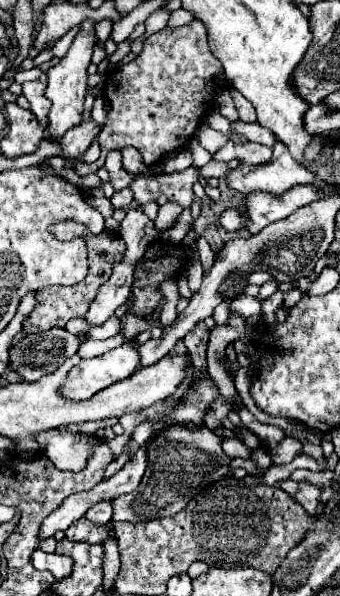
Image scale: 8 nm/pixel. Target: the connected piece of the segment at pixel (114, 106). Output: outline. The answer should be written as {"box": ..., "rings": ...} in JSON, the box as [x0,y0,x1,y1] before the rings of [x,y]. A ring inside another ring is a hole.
{"box":[75,19,221,175],"rings":[[[193,19],[187,25],[175,27],[175,29],[161,29],[155,35],[147,37],[143,51],[127,65],[121,69],[113,71],[107,81],[105,81],[105,99],[109,103],[109,117],[107,123],[103,125],[99,139],[101,139],[101,157],[95,163],[75,163],[75,169],[79,175],[87,175],[91,171],[97,171],[99,167],[105,165],[105,157],[113,149],[123,149],[123,147],[135,147],[141,151],[143,161],[147,165],[153,165],[161,161],[171,151],[187,147],[191,137],[195,135],[195,129],[199,127],[201,119],[205,117],[207,109],[213,107],[213,95],[217,93],[215,85],[215,75],[221,71],[221,63],[217,57],[213,57],[209,45],[207,45],[207,29],[201,21]]]}

